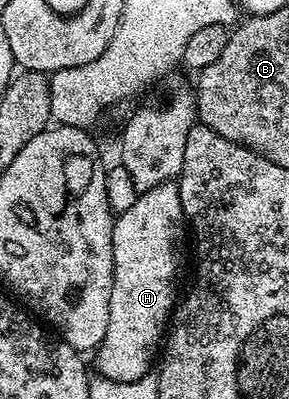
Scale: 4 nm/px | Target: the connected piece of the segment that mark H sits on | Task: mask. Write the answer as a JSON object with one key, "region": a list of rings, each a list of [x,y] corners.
{"region":[[[164,181],[159,187],[138,193],[135,207],[127,207],[127,211],[116,214],[113,223],[111,311],[107,335],[95,350],[96,372],[100,376],[119,383],[131,383],[154,368],[158,346],[166,336],[178,300],[181,225],[183,229],[185,224],[181,196],[173,181]]]}

